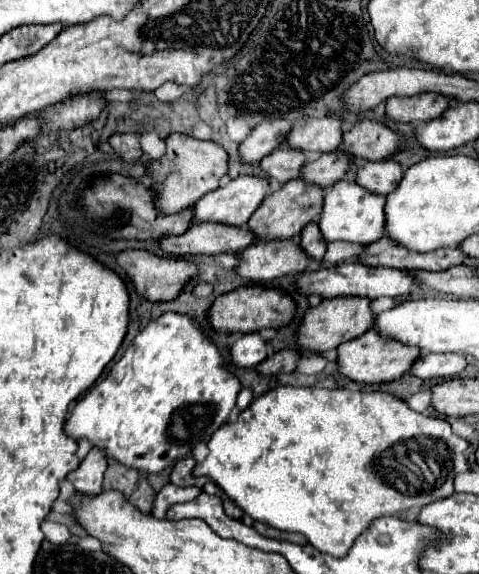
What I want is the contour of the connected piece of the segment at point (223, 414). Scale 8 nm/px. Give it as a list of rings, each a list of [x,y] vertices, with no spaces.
[[[165,313],[151,321],[129,343],[111,373],[85,393],[85,397],[71,411],[71,417],[65,423],[65,433],[75,441],[87,439],[91,447],[117,459],[125,467],[157,475],[165,467],[175,465],[175,461],[191,457],[197,441],[209,441],[211,435],[227,423],[227,415],[235,407],[239,391],[239,379],[225,369],[219,349],[205,337],[205,333],[189,317]]]

